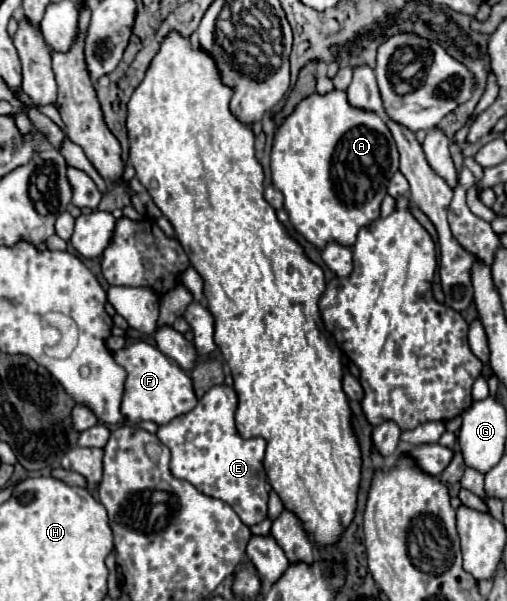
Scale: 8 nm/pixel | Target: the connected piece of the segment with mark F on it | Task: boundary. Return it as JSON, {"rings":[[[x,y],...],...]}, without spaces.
{"rings":[[[136,342],[114,352],[114,358],[128,374],[124,382],[124,396],[122,396],[120,412],[130,424],[152,420],[158,426],[162,426],[178,416],[188,414],[196,406],[196,396],[192,390],[190,374],[186,374],[174,360],[164,356],[156,346],[150,346],[146,342]]]}

